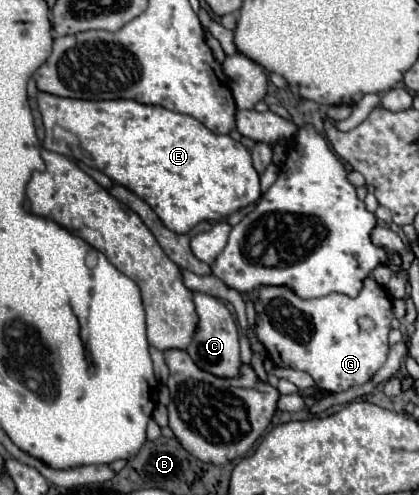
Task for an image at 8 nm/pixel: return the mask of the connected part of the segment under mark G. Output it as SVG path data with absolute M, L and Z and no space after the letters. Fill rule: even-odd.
M371 276L363 280L363 288L355 298L349 298L345 294L327 294L321 298L303 300L287 286L261 286L255 300L255 332L267 348L273 364L307 372L315 380L315 386L325 392L343 392L351 386L369 382L371 376L385 364L389 352L387 336L393 320L391 308L393 304L389 294Z

